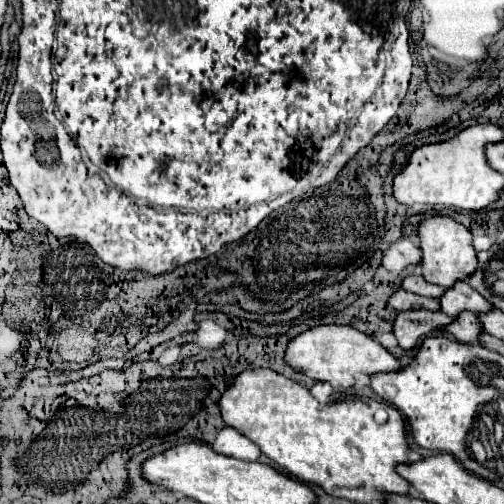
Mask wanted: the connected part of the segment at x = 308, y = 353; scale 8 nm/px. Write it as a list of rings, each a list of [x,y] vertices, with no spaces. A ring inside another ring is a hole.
[[[320,325],[290,341],[286,351],[286,363],[296,371],[308,375],[314,381],[326,381],[334,389],[350,389],[356,383],[356,375],[376,375],[400,371],[398,359],[388,353],[378,341],[360,333],[354,327],[344,325]]]

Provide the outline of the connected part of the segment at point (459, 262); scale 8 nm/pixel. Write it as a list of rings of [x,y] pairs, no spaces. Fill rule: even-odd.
[[[432,217],[426,219],[420,227],[418,227],[418,235],[420,235],[420,243],[422,243],[422,275],[426,281],[440,285],[444,289],[454,287],[456,281],[462,281],[466,277],[470,277],[476,269],[478,269],[478,257],[472,245],[472,235],[470,231],[456,223],[450,217]]]

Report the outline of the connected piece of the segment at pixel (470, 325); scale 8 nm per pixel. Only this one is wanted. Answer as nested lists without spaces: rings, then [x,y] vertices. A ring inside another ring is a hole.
[[[470,311],[460,313],[460,317],[454,321],[454,325],[446,327],[446,331],[452,333],[462,343],[480,343],[478,337],[484,333],[478,315],[470,313]]]

